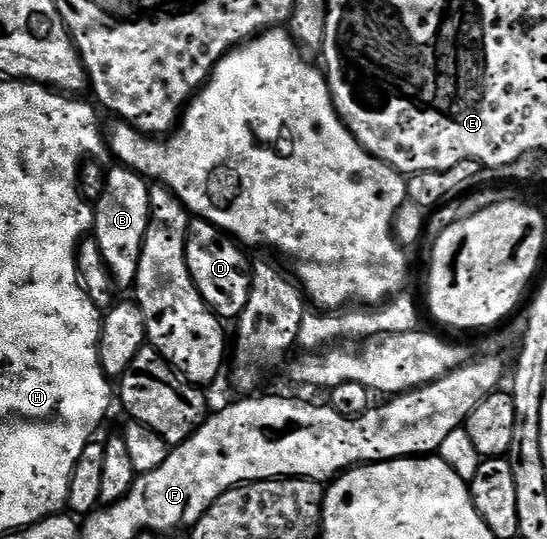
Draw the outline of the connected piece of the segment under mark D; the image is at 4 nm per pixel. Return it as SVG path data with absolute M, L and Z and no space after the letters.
M196 218L188 225L186 266L190 270L190 278L194 278L198 294L202 294L204 301L224 322L235 321L246 306L246 298L250 298L252 285L250 256L243 251L247 252L227 232L216 228L209 220Z

